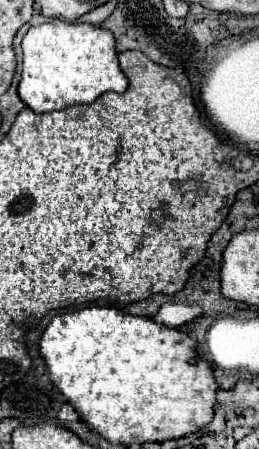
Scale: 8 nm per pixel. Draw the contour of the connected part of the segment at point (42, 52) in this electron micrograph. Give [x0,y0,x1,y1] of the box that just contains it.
[19,19,129,113]

